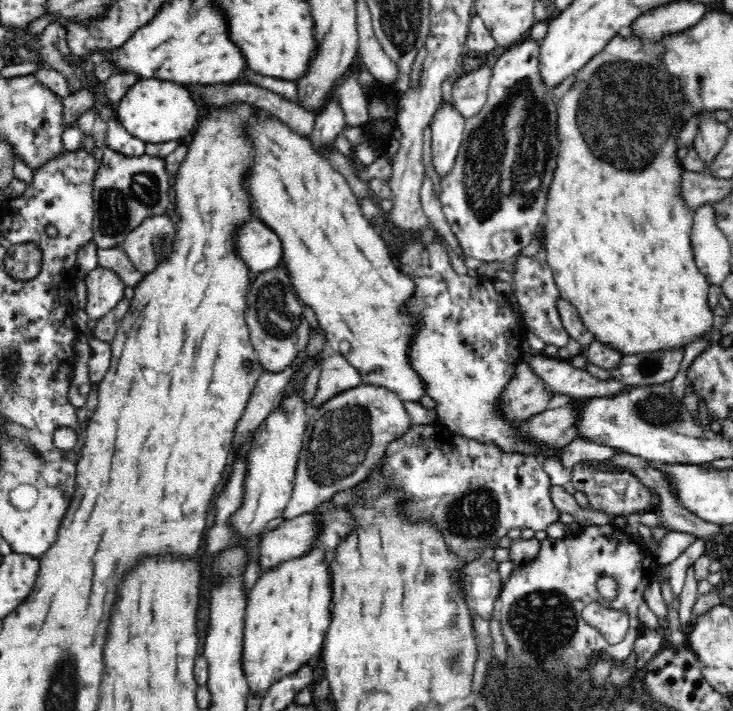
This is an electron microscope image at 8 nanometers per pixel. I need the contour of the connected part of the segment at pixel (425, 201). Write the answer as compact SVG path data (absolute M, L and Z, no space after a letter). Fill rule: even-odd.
M428 170L423 172L423 183L419 188L420 202L424 211L424 214L428 217L428 221L432 223L434 228L446 238L446 241L456 248L456 251L460 254L462 250L460 245L458 245L458 240L456 236L450 231L450 226L446 221L444 213L441 211L441 203L438 198L435 198L433 193L434 182L432 178L428 176Z

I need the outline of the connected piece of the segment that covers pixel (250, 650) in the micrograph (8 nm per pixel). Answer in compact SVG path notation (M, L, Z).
M318 541L301 555L279 562L261 572L249 592L244 620L244 673L250 693L260 693L273 682L293 673L301 664L321 652L331 622L333 572L326 558L326 546Z

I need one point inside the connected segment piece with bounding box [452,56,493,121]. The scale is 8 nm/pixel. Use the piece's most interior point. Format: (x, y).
(470, 91)

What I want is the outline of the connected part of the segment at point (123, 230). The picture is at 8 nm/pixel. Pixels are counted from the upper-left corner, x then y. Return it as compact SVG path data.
M100 118L95 120L93 131L90 134L93 136L93 144L102 149L102 160L97 166L93 178L93 240L98 244L99 248L108 249L116 246L121 246L126 236L140 226L144 218L150 215L164 215L166 209L171 204L169 199L170 176L168 176L165 160L159 156L150 156L144 154L142 156L128 156L122 154L106 145L105 129L106 123L102 123Z

